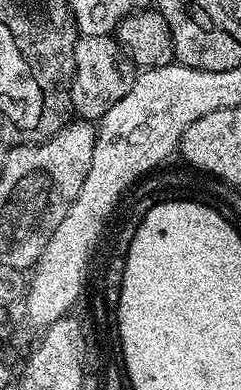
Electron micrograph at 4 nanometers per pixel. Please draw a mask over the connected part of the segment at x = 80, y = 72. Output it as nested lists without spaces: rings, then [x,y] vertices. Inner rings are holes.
[[[78,35],[75,42],[75,70],[73,71],[73,81],[69,84],[69,97],[73,103],[72,111],[77,112],[82,121],[97,122],[100,121],[103,114],[107,114],[107,110],[111,110],[111,106],[115,106],[115,102],[119,102],[119,98],[123,98],[123,94],[127,94],[127,90],[131,90],[133,85],[133,77],[135,75],[135,65],[129,59],[124,48],[117,43],[112,35],[108,36],[82,36]]]

